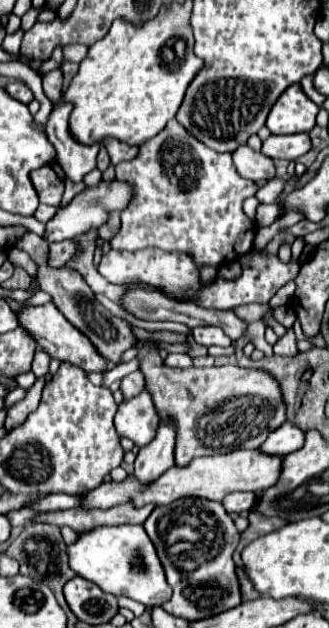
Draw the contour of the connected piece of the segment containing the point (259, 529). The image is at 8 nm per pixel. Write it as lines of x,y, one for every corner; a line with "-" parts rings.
250,512
250,526
248,526
248,530
246,532
242,532
242,538
240,538
240,544
238,544
238,548
236,548
236,552
234,552
234,562
244,570
244,564
242,564
242,558
240,558
240,552
252,542
252,540
256,540
256,538
260,538
260,536
264,536
264,534
270,534
270,532
274,532
274,530
280,530
284,524
288,524
286,520
280,520
278,516
272,516
272,518
268,518
268,516
260,516
258,512

